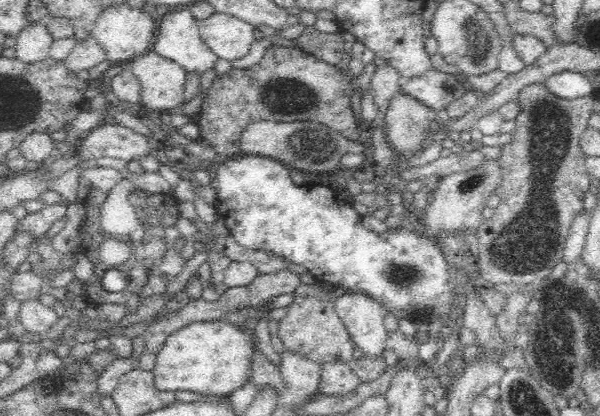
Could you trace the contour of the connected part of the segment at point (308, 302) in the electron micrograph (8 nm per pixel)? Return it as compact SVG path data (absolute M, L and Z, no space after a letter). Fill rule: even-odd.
M294 297L288 306L287 315L278 322L278 337L283 340L287 350L301 352L303 356L321 364L341 361L352 363L358 357L358 351L351 341L350 333L335 312L329 300L313 297Z

